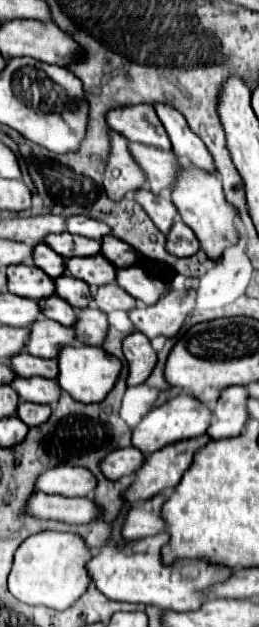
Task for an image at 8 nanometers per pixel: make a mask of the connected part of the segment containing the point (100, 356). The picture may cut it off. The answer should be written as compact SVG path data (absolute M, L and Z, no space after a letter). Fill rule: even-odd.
M64 346L58 354L58 378L56 378L56 382L74 400L80 400L86 404L100 402L112 390L112 386L120 374L120 368L122 368L122 362L116 356L104 352L100 346Z

